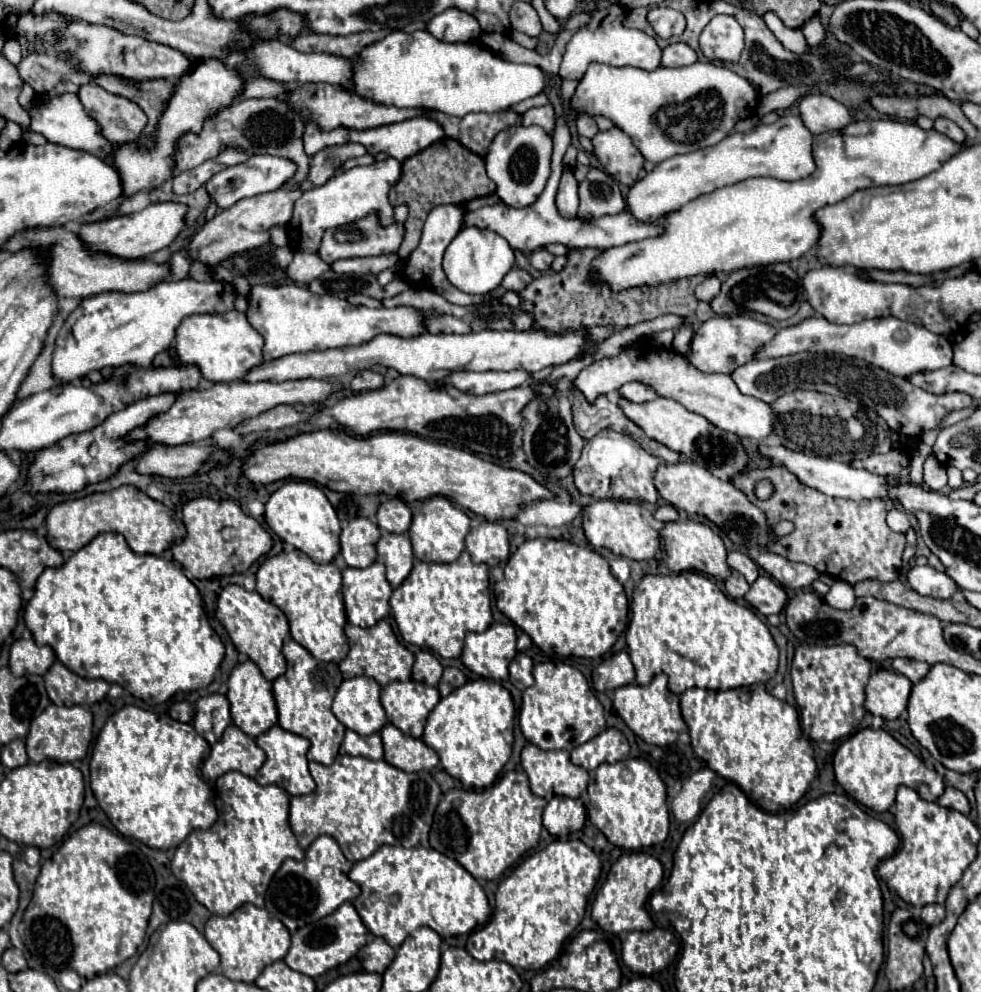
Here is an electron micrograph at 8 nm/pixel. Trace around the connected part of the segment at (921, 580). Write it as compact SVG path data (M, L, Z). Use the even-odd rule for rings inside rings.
M914 566L908 570L906 582L916 594L930 598L950 598L958 586L946 572L938 572L932 566Z

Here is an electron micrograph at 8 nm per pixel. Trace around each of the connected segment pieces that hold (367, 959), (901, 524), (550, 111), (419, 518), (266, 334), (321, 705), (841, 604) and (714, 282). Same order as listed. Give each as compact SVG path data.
M372 938L360 952L358 952L358 958L364 966L366 972L378 972L382 974L390 962L394 960L396 952L390 944L384 942L384 938Z
M892 508L888 512L888 518L886 518L888 526L894 530L894 532L906 532L910 528L910 522L908 522L908 514L902 510L902 508Z
M550 102L544 104L544 106L538 106L538 108L530 108L530 110L526 110L522 114L522 124L524 126L536 124L536 126L542 126L544 130L552 132L554 130L554 122L556 122L556 118L554 118L554 108L552 108Z
M434 496L434 498L426 500L422 510L418 514L414 514L412 526L408 530L412 548L414 548L414 556L422 562L440 562L440 564L458 560L460 552L464 550L464 540L466 540L468 532L470 532L470 518L458 504L450 502L444 496Z
M254 284L248 298L246 318L264 338L262 346L264 362L270 362L286 354L358 346L384 332L386 334L426 332L422 330L422 314L418 310L406 310L404 306L398 308L352 306L348 300L342 298L330 298L328 294L324 296L310 294L310 290L298 284L286 284L278 288Z
M288 638L284 642L284 658L288 662L286 672L274 680L274 696L278 704L278 722L284 730L300 734L312 742L308 750L308 760L320 762L320 764L332 764L338 756L342 738L344 738L344 724L336 720L330 706L334 700L334 694L338 686L342 684L342 672L336 664L320 662L316 660L304 646Z
M836 580L832 586L830 586L830 592L824 596L826 604L836 608L836 610L850 610L856 602L856 596L854 596L854 588L848 584L848 582L842 582L842 580Z
M710 276L710 278L706 278L706 282L702 282L702 284L696 286L696 298L710 302L710 300L714 300L718 296L720 286L722 286L720 280L716 276Z

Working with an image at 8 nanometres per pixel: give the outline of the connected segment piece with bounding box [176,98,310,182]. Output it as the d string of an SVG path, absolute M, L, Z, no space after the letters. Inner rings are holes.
M250 98L250 100L240 100L232 108L220 110L214 118L206 122L202 128L202 134L188 134L182 136L178 142L178 154L176 154L176 168L180 170L190 170L200 166L202 162L218 156L226 148L238 148L244 150L246 154L272 154L272 156L282 156L288 158L296 164L296 174L292 176L294 182L304 182L308 174L308 162L310 158L304 152L302 144L302 134L304 134L304 122L302 118L282 100L278 98Z

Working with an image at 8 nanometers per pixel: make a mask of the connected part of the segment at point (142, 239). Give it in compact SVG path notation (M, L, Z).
M158 202L150 204L142 212L110 218L104 222L84 224L78 234L90 242L90 246L98 246L98 250L110 250L110 254L118 254L118 258L144 258L150 256L166 246L170 246L178 234L186 228L186 214L188 208L178 202Z

